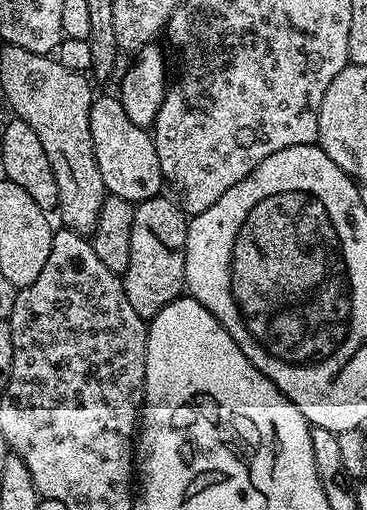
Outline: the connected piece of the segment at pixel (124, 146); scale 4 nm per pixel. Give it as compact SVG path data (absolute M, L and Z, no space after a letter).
M97 94L93 98L90 105L90 141L94 141L98 173L102 173L108 195L117 195L135 205L161 194L160 186L165 186L166 180L158 161L156 143L145 128L134 125L134 121L126 117L126 109L122 109L115 94Z

